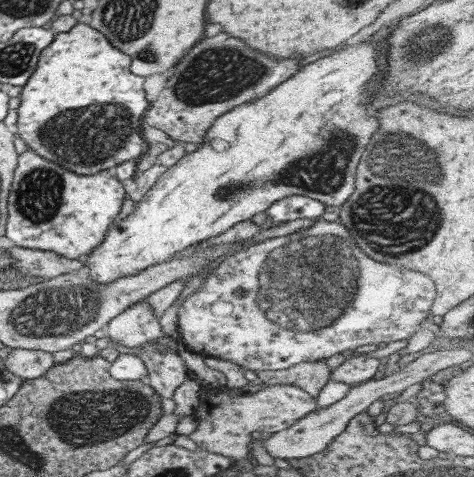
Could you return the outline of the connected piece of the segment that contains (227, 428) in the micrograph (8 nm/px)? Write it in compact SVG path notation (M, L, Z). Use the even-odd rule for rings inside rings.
M266 385L263 389L246 395L226 386L214 390L205 387L201 390L199 402L192 412L192 416L197 421L197 426L192 433L187 435L187 438L195 442L199 449L226 456L230 460L239 460L245 458L250 452L250 446L253 442L251 432L262 432L264 435L268 435L285 430L285 428L291 426L296 420L303 418L315 408L316 403L313 401L312 396L293 385Z

